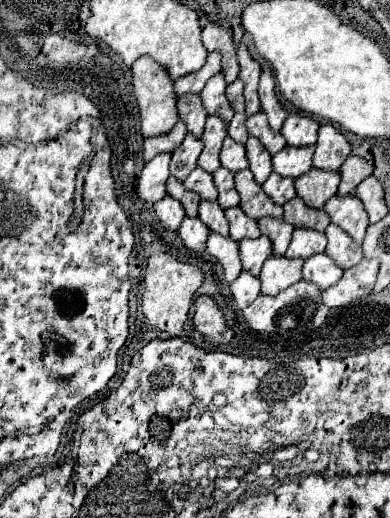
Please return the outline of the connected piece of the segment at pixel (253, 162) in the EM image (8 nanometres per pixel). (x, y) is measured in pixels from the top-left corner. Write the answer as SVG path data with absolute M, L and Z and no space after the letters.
M252 136L248 138L248 142L246 142L246 156L248 156L248 168L250 168L250 172L254 174L254 180L256 180L256 184L262 184L268 176L270 176L270 172L272 172L272 168L270 168L270 160L272 160L272 156L266 152L266 148L258 142L258 140L254 140Z

